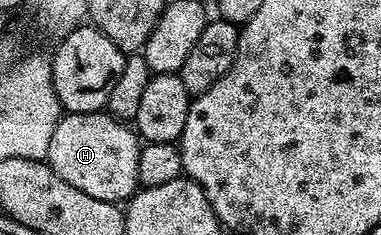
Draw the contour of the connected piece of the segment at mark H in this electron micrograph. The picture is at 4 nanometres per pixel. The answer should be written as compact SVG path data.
M107 111L98 113L65 112L54 127L46 164L70 187L86 191L93 199L127 202L137 192L138 155L142 148L141 138L129 122L120 121Z

